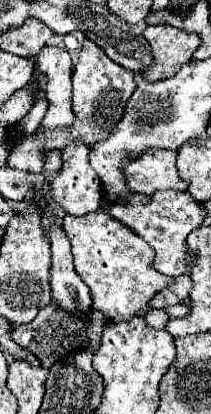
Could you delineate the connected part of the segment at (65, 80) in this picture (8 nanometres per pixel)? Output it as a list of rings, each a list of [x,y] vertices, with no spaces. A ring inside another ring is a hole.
[[[45,46],[37,54],[37,70],[47,78],[45,92],[49,100],[49,110],[41,122],[41,126],[61,128],[73,124],[73,110],[69,106],[71,100],[71,56],[57,46]]]

